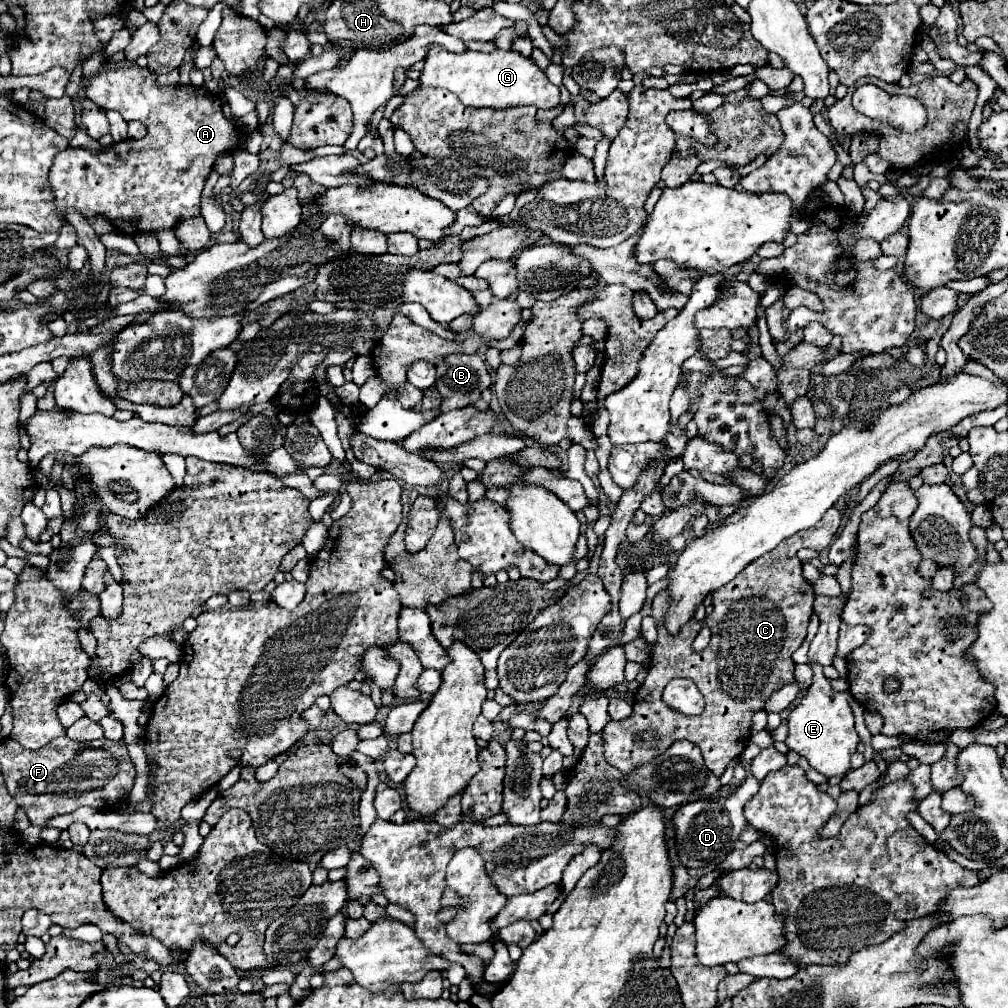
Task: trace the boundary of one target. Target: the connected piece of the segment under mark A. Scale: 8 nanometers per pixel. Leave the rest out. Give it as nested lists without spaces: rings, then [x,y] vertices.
[[[127,64],[127,66],[109,66],[101,68],[87,84],[87,98],[99,104],[101,108],[117,110],[125,116],[125,120],[139,120],[147,124],[149,134],[141,140],[123,140],[115,146],[109,146],[103,152],[89,152],[83,148],[67,148],[57,154],[53,160],[49,182],[55,190],[57,210],[63,214],[65,208],[77,208],[85,218],[107,216],[117,230],[123,234],[139,234],[139,232],[159,232],[171,230],[181,218],[199,216],[201,206],[201,190],[213,168],[213,162],[219,154],[229,152],[233,146],[245,142],[243,128],[231,124],[223,116],[223,102],[217,94],[209,92],[203,86],[157,86],[157,76],[147,68]]]

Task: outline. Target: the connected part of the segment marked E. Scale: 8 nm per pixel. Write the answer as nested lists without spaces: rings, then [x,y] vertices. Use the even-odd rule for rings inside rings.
[[[811,662],[813,684],[805,692],[799,706],[789,714],[789,736],[785,744],[789,750],[801,754],[817,772],[825,776],[845,776],[851,770],[851,754],[857,752],[859,736],[855,732],[853,712],[849,706],[849,692],[833,692],[829,680],[823,676],[823,667]]]

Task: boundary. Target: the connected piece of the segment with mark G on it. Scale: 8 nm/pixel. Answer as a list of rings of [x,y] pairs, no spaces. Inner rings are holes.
[[[433,44],[425,68],[419,78],[421,88],[441,86],[459,96],[465,106],[473,108],[509,108],[519,104],[533,104],[537,108],[549,110],[559,106],[559,88],[549,82],[547,74],[529,58],[517,50],[493,50],[493,52],[461,52],[453,54],[439,44]]]

